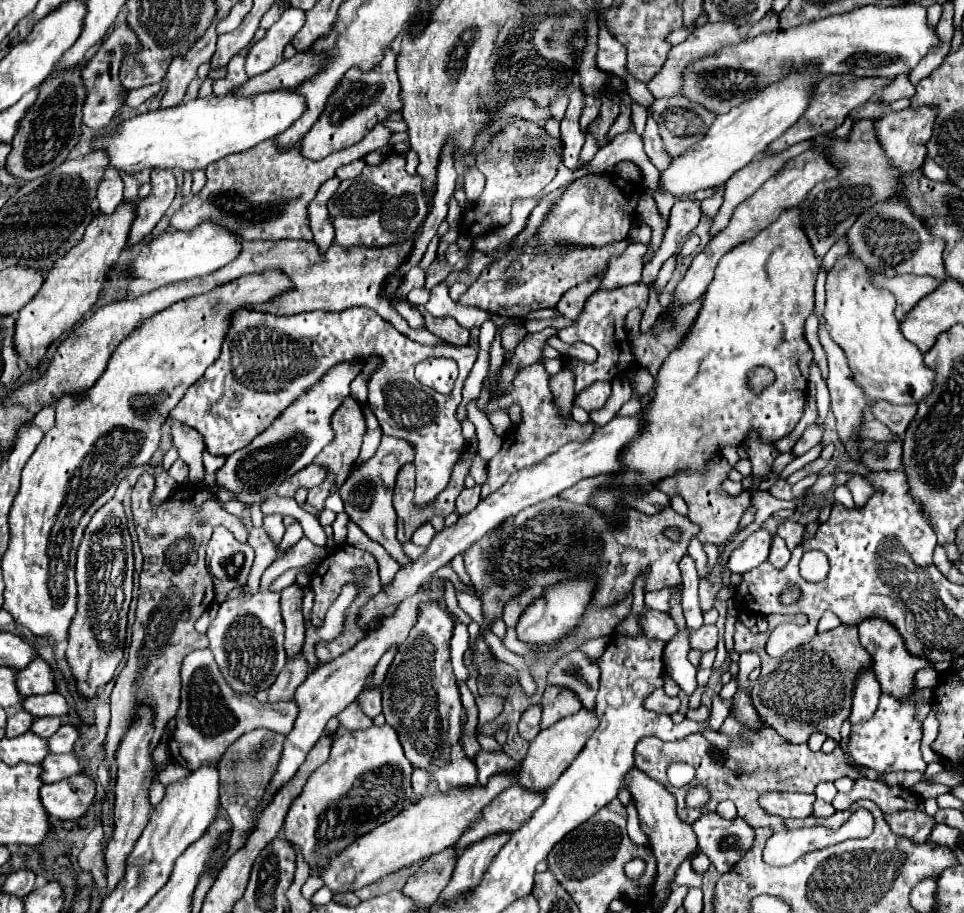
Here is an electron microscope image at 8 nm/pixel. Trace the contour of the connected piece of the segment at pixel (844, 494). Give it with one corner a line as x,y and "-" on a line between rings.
842,483
842,485
836,485
834,489
832,489
832,495
834,495
834,501
838,501
838,503
842,503
842,505
846,505
846,507
852,507
854,505
854,501
852,501
852,495
850,495
850,491
848,491
848,487

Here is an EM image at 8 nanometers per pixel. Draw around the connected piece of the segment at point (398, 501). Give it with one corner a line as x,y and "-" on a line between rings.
408,463
400,469
394,487
394,509
397,515
397,539
401,543
411,540
413,533
434,515
434,507
418,509
412,503
414,495
414,465

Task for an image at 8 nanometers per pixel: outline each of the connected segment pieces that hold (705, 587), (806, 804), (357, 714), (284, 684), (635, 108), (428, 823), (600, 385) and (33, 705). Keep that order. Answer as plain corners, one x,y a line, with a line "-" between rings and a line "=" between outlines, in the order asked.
701,579
699,583
699,602
703,612
708,611
714,606
718,591
725,584
713,584
707,579
=
764,793
760,797
760,805
764,811
780,817
796,817
804,819
812,815
812,805
816,801
816,795
806,793
=
352,701
352,703
338,715
338,719
340,719
340,725
346,727
348,731
356,731
356,729
368,729
368,727
372,727
372,719
364,715
362,707
358,705
358,701
=
294,655
292,659
286,661
284,665
284,671
280,671
276,683
270,687
268,691
268,701
290,701
294,697
294,691
300,683
304,683
306,675
308,675
308,661
306,657
302,655
=
632,101
632,121
634,121
634,127
636,127
636,131
638,131
640,136
644,133
646,117
648,117
646,107
642,107
642,105
638,105
636,101
=
494,775
486,787
464,787
464,789
450,789
446,795
428,795
422,801
410,805
404,809
400,815
390,819
388,823
382,823
368,835
362,835
352,843
348,849
344,849
338,857
330,861
330,867
320,873
324,879
326,887
332,893
342,893
342,891
356,891
364,885
370,885
384,877
386,873
398,871
402,867
410,867
412,863
418,863
426,855
440,853
460,835
466,831
466,827
476,821
482,813
482,809
504,789
512,787
518,781
516,775
=
597,381
594,385
590,385
588,389
584,389
580,395
576,395
576,403
578,403
580,407
584,407
586,411
592,411
592,409
604,407
610,395
611,383
607,381
=
46,693
46,695
34,695
26,697
22,707
30,711
34,717
48,717
48,715
58,715
66,717
70,707
66,703
66,697
60,693

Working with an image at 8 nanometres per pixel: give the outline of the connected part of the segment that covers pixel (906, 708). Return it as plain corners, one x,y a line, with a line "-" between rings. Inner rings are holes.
934,687
924,688
914,693
912,703
900,703
888,694
881,694
878,711
870,721
858,723
850,731
848,739
848,755
862,767
874,769
878,773
892,773
892,771
920,771
924,773
926,763
920,755
920,739
922,739
922,725
914,719
916,703
918,701
931,701
-
904,751
904,753
902,753
-
910,759
910,761
900,761

